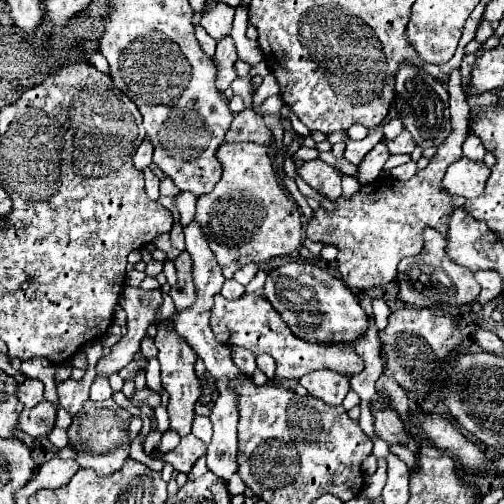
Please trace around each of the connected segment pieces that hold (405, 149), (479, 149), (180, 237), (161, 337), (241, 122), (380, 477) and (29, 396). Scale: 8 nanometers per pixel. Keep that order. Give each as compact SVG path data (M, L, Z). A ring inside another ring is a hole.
M402 131L396 139L392 139L392 141L386 141L386 145L388 145L388 149L390 149L390 153L412 153L414 151L414 139L410 137L410 133L406 133L406 131Z
M469 132L463 143L463 154L472 161L481 161L486 150L481 140L472 132Z
M176 221L172 231L170 231L170 241L172 241L172 247L176 247L178 251L184 251L184 231L182 231L182 223Z
M174 321L158 323L158 335L154 341L158 347L158 361L160 361L160 369L162 369L162 385L170 395L170 403L168 403L170 427L174 431L178 431L178 435L182 437L182 435L190 433L192 419L194 419L194 407L196 407L196 401L200 397L200 381L198 381L196 371L194 371L198 355L194 353L194 349L190 349L190 345L186 345L186 341L182 341L182 337L178 337L178 333L174 333Z
M252 109L234 113L234 121L226 133L226 141L256 141L256 143L274 143L272 131L262 121L262 115Z
M380 459L378 461L378 471L370 477L368 481L368 489L366 489L366 497L368 499L378 499L382 493L382 487L386 483L386 461Z
M28 377L20 387L18 387L18 397L26 407L34 407L44 399L44 385L40 379Z

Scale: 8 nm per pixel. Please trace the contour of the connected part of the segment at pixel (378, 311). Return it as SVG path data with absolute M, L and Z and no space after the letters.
M374 299L372 305L374 305L374 315L376 315L376 327L382 329L386 325L388 315L390 315L390 307L388 307L388 303L384 299Z

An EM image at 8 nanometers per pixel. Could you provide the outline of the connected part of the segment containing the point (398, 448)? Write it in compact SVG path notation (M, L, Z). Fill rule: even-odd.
M392 445L390 451L394 451L394 455L398 455L408 465L408 469L414 469L414 465L418 463L414 449L408 449L408 447L402 447L402 445Z

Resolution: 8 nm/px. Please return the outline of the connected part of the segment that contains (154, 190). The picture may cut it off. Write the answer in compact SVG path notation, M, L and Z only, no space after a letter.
M144 169L144 177L146 177L146 193L150 197L160 197L160 191L158 191L158 177L154 175L152 169Z

